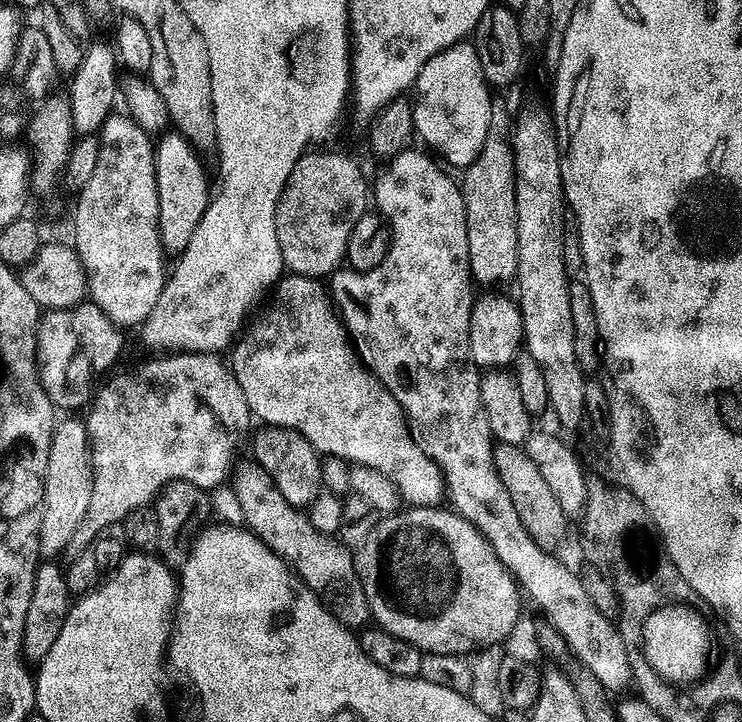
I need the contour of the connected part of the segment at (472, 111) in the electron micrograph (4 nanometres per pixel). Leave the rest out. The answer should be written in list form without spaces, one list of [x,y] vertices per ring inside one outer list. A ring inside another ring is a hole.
[[[460,41],[446,51],[440,51],[427,60],[419,78],[414,85],[414,95],[412,113],[414,114],[414,124],[417,137],[420,137],[429,145],[431,151],[436,150],[446,161],[462,170],[474,161],[482,152],[485,146],[486,136],[489,134],[489,126],[492,124],[492,105],[491,87],[485,76],[482,74],[482,66],[478,59],[477,50],[471,41]]]

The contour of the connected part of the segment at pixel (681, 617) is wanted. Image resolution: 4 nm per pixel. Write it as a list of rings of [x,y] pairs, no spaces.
[[[678,604],[658,607],[644,624],[644,654],[657,674],[671,684],[699,681],[710,650],[708,628],[699,614]]]

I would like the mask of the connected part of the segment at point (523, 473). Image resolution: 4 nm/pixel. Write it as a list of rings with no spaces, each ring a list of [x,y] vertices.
[[[497,443],[492,449],[492,461],[498,478],[502,486],[506,486],[506,494],[510,494],[510,502],[514,502],[514,510],[518,510],[518,518],[522,518],[522,526],[526,526],[530,538],[538,542],[538,546],[556,550],[570,528],[570,521],[562,514],[562,506],[558,506],[558,498],[554,498],[546,478],[542,478],[542,470],[534,466],[534,458],[530,458],[528,451],[519,444]]]

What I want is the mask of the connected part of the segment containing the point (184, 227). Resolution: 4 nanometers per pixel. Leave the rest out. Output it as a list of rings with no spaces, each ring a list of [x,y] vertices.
[[[168,130],[159,139],[154,144],[156,149],[154,170],[158,186],[160,241],[164,243],[165,253],[179,254],[186,250],[190,238],[194,238],[194,230],[198,230],[198,222],[202,222],[202,214],[206,214],[208,209],[210,199],[208,172],[204,169],[203,162],[200,161],[201,153],[196,144],[183,132]]]

